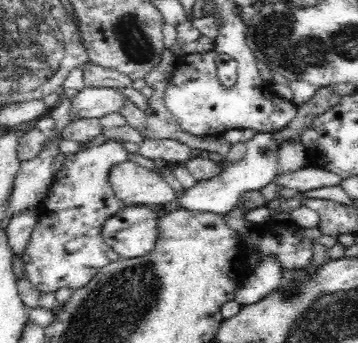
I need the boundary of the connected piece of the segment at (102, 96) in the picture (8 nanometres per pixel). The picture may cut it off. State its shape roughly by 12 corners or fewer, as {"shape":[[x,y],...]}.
{"shape":[[84,87],[71,115],[100,118],[129,101],[117,88]]}

